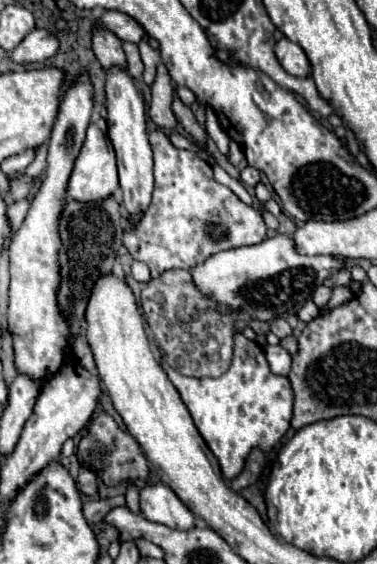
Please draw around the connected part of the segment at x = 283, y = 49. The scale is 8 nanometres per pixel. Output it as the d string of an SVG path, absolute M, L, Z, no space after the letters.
M282 37L278 43L276 43L276 49L274 49L282 69L294 77L310 77L312 75L312 67L310 67L310 61L308 57L304 55L302 47L298 47L296 43L288 41L286 37Z

